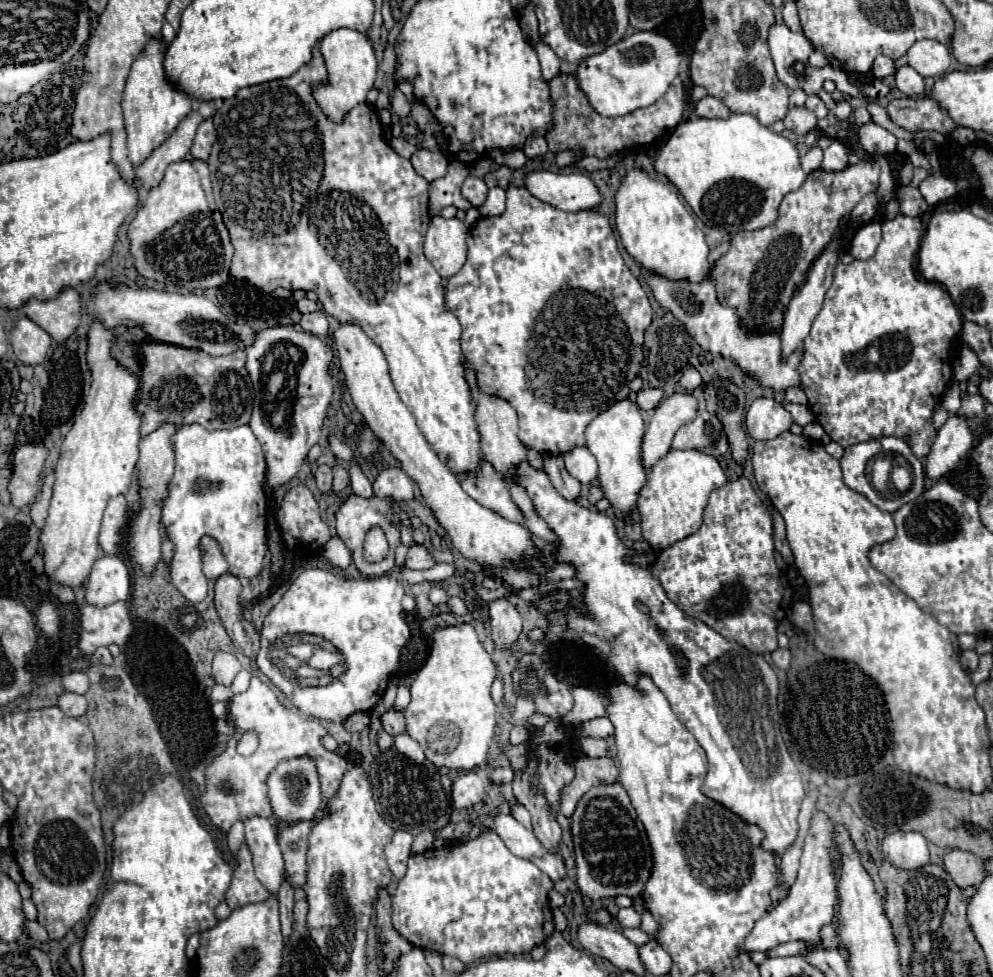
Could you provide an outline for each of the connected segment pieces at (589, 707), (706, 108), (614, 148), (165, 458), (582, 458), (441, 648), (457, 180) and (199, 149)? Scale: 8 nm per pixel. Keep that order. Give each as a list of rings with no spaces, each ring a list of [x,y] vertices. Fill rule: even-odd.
[[[572,686],[574,708],[564,716],[566,724],[580,724],[598,716],[606,716],[606,702],[600,692],[590,686]]]
[[[706,96],[696,104],[696,116],[698,118],[728,118],[730,110],[720,100]]]
[[[558,74],[556,78],[550,80],[550,90],[556,104],[554,104],[554,128],[548,130],[546,140],[548,140],[550,152],[554,154],[564,150],[584,150],[584,154],[588,156],[610,158],[626,148],[652,144],[662,134],[672,132],[682,118],[682,92],[680,90],[676,92],[674,86],[670,86],[668,92],[660,100],[656,100],[650,108],[642,108],[618,118],[600,116],[590,106],[586,94],[580,90],[578,78],[574,74]],[[582,140],[584,140],[584,146],[582,146]]]
[[[164,422],[152,434],[140,438],[140,458],[138,458],[138,482],[140,482],[140,514],[128,526],[128,558],[138,564],[146,576],[154,576],[156,566],[160,562],[160,518],[162,518],[162,502],[168,498],[168,484],[174,474],[174,444],[172,436],[178,430],[176,424]]]
[[[574,448],[564,454],[566,470],[582,484],[592,484],[598,476],[596,458],[590,454],[588,448]]]
[[[470,624],[434,628],[430,656],[410,686],[412,700],[404,710],[408,734],[424,748],[424,754],[432,764],[454,768],[454,770],[472,770],[486,764],[488,746],[494,738],[494,728],[496,728],[496,704],[490,698],[490,686],[494,678],[496,678],[496,664],[492,662],[490,654],[484,650],[482,642],[476,636],[476,630]]]
[[[450,162],[444,178],[434,180],[430,184],[430,214],[438,214],[444,206],[456,206],[462,210],[470,210],[470,202],[462,198],[460,186],[468,176],[468,168],[460,162]]]
[[[212,118],[204,120],[198,130],[196,130],[196,136],[194,136],[194,144],[192,144],[192,156],[194,158],[202,158],[202,160],[208,160],[210,156],[210,150],[212,150],[212,144],[216,140],[216,130],[212,126]]]

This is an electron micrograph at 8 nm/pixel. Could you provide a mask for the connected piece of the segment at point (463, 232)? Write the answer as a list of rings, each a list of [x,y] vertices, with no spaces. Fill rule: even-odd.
[[[432,216],[432,222],[428,226],[426,232],[426,240],[424,240],[424,254],[426,258],[432,262],[432,266],[436,268],[436,272],[442,278],[450,278],[454,276],[466,262],[466,236],[468,236],[468,228],[464,226],[462,220],[458,218],[442,218],[442,216]]]

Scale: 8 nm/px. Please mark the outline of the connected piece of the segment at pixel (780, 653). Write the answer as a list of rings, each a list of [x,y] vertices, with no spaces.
[[[782,648],[774,650],[774,652],[772,652],[772,660],[774,660],[774,664],[776,664],[778,668],[786,670],[788,664],[790,664],[790,650],[782,650]]]

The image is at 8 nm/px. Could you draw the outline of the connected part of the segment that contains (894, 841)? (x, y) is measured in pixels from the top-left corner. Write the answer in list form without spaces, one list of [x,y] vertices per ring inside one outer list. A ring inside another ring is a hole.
[[[894,832],[882,842],[884,858],[896,868],[920,870],[930,862],[928,840],[920,832]]]

